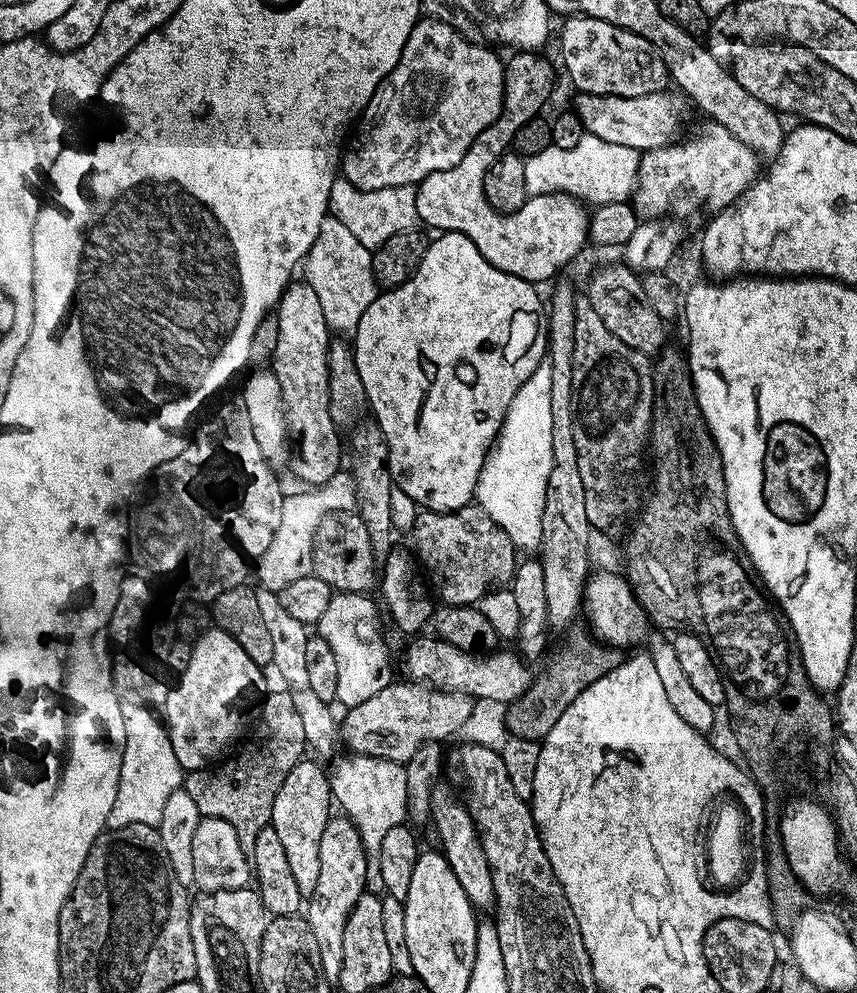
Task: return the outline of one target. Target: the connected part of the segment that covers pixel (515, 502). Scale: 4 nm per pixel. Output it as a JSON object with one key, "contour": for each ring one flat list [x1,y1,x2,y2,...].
{"contour":[[545,358,542,363,530,374,530,378,514,394,514,402,510,402,510,410,504,419,504,425,500,428,500,434,496,437,496,443,492,445,482,466,482,474,476,483,475,503,510,538,510,542,518,550,524,548,539,549,542,538,542,510,546,506,546,482,550,482,550,470,552,469,552,431,554,430,554,414,550,414,550,382,554,382,552,373,552,361]]}

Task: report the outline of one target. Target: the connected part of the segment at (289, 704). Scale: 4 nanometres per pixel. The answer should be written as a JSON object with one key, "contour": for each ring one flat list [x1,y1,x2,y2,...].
{"contour":[[283,691,272,692,264,701,259,701,260,721,252,737,236,753,233,751,215,766,187,773,182,785,186,794,194,798,201,817,222,818,222,822,230,822,238,834,238,842,242,842,246,850,252,849,261,830,271,825,278,789,282,782,286,782,286,774,290,774,297,762,306,756,304,743,308,740,308,728,304,725,304,716,292,697,295,695]]}

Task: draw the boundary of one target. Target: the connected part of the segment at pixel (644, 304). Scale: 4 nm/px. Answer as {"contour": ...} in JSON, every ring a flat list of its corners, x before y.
{"contour":[[617,262,598,269,588,284,586,299,590,306,594,306,594,314,606,322,606,330,610,330,614,338,626,342,631,349,647,356,656,356,667,345,666,322,651,305,650,298,647,298,641,277,627,264]]}

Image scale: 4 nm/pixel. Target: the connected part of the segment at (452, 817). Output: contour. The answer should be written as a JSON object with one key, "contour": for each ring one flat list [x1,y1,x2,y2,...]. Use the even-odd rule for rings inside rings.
{"contour":[[438,786,432,791,431,823,436,823,436,832,440,835,439,847,445,858,450,862,450,870,454,870,454,878,462,882,462,890,466,890,466,898,472,900,477,909,495,909,496,895,494,894,494,878,490,874,490,862,486,858,486,850,480,841,480,831,472,821,468,805,460,800,444,786]]}

